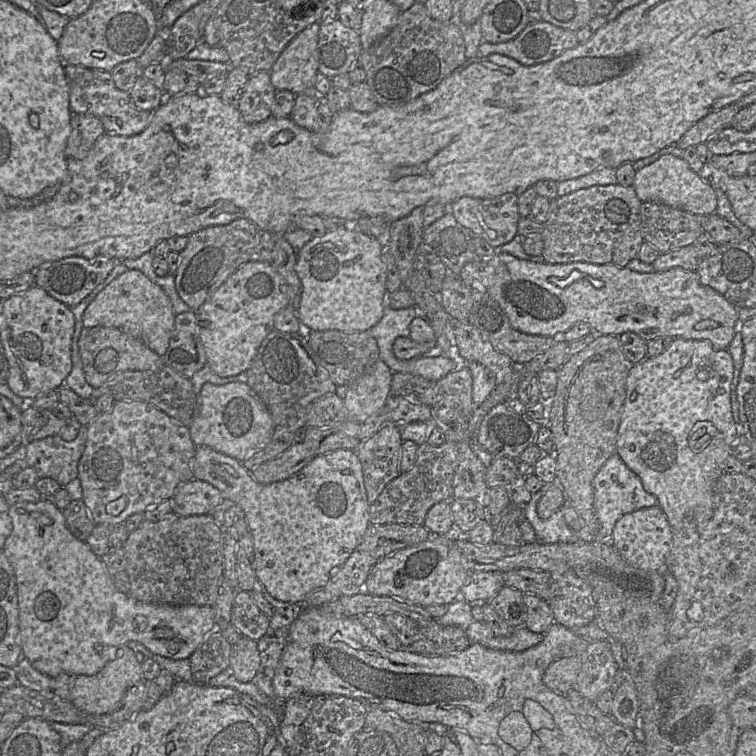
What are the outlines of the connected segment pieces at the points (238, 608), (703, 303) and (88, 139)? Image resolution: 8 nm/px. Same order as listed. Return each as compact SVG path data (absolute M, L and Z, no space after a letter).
M236 591L231 624L245 637L258 641L269 628L270 617L255 604L251 592Z
M497 249L497 253L488 261L474 258L466 263L459 276L468 287L479 281L506 313L511 326L525 334L560 338L573 325L584 322L597 335L620 336L632 332L646 342L660 337L707 340L714 349L724 350L740 324L737 307L710 286L704 285L696 271L680 267L664 272L639 273L614 264L535 263Z
M73 114L71 134L65 149L67 160L83 159L92 149L95 141L105 132L102 121L89 114Z

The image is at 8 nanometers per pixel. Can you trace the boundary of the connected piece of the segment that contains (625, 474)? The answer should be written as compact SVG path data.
M618 454L612 455L593 480L594 508L600 523L599 538L609 541L616 522L625 514L642 508L658 506L658 499L646 492L640 478L624 463Z

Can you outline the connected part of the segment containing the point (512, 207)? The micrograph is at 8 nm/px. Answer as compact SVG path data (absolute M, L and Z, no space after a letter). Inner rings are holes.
M505 193L487 199L464 196L454 201L449 206L449 211L459 224L495 248L510 242L518 234L518 223L521 217L518 209L518 196L514 193Z

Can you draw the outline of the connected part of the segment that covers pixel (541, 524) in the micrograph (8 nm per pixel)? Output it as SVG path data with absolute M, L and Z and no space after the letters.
M556 479L554 482L544 483L539 491L532 494L531 500L523 509L524 517L533 527L538 542L542 544L578 541L580 540L579 537L567 526L562 509L558 509L548 519L540 518L537 513L537 506L540 499L548 492L553 484L561 489L561 485Z

